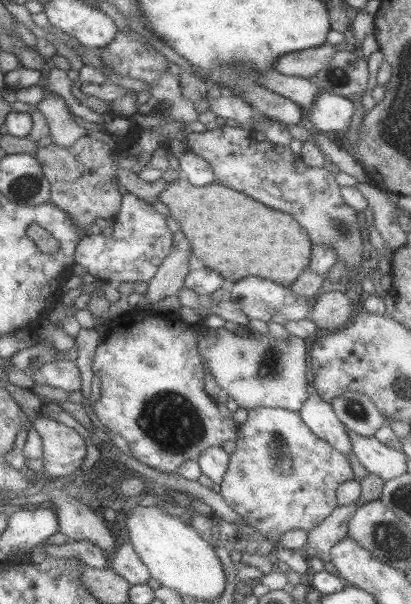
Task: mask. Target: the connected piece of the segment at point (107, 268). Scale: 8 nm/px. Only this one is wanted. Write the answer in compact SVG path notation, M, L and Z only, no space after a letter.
M127 192L123 195L119 215L114 220L113 233L110 236L90 233L83 237L77 248L75 263L86 268L100 281L113 284L120 281L147 282L172 250L172 234L164 218L148 202L136 197L135 193Z

